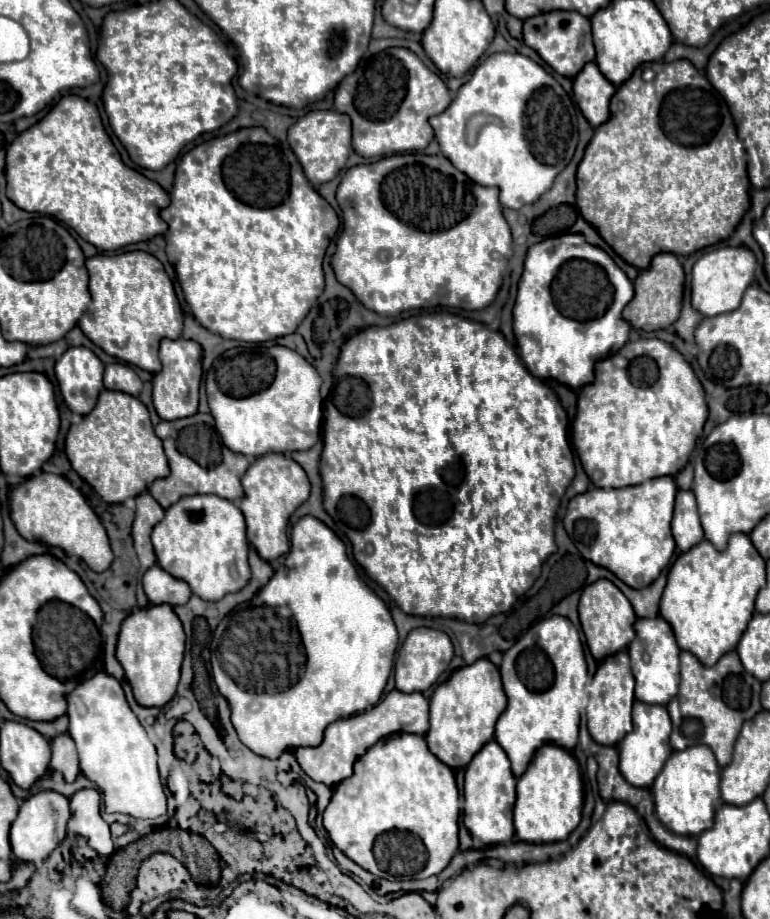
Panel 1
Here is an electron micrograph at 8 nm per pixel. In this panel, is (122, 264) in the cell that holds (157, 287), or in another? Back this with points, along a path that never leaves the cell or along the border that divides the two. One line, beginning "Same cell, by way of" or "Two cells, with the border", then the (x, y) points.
Same cell, by way of (140, 259), (127, 257)

